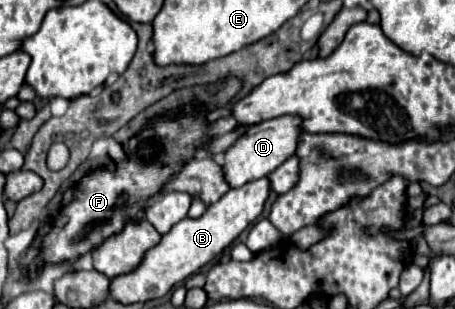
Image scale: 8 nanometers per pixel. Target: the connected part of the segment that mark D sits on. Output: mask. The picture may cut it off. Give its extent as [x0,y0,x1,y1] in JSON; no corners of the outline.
[223,118,299,188]

